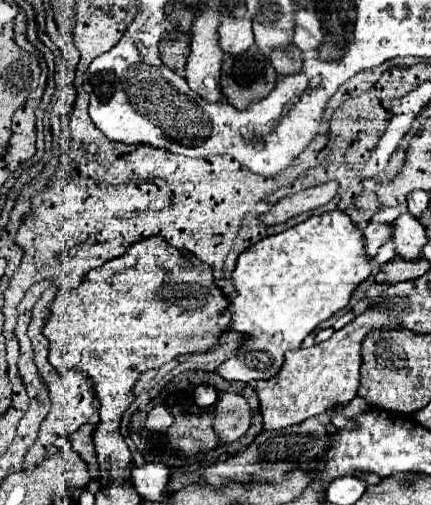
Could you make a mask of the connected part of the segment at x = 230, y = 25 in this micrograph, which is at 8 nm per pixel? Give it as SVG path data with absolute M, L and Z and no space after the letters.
M223 17L223 21L219 23L217 33L219 33L221 49L229 55L241 55L255 43L249 19Z

